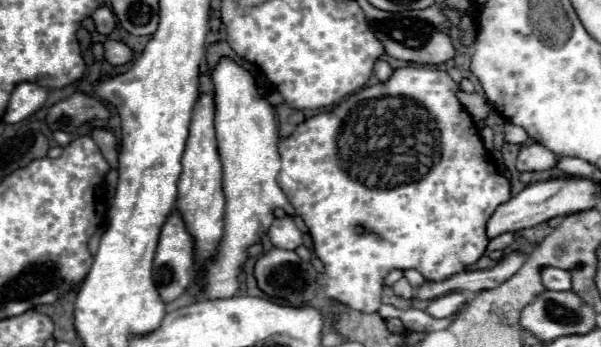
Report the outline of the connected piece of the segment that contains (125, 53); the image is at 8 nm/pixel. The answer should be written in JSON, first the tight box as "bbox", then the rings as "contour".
{"bbox":[104,39,132,65],"contour":[[[108,39],[104,43],[104,55],[106,55],[106,61],[110,65],[124,65],[126,61],[132,59],[132,49],[126,43],[122,43],[122,41]]]}

